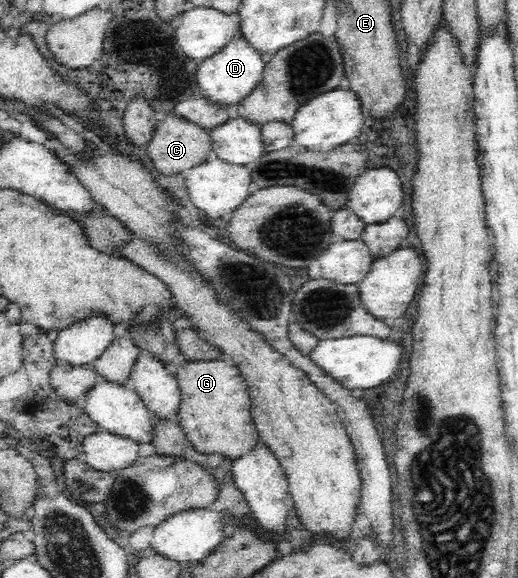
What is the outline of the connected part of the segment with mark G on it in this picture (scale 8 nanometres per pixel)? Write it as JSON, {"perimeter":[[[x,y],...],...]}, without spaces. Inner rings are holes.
{"perimeter":[[[177,329],[175,334],[173,339],[178,343],[179,353],[186,359],[176,374],[180,388],[178,423],[186,437],[203,454],[218,454],[233,460],[248,453],[260,441],[251,416],[248,384],[235,365],[218,348],[200,338],[196,330]]]}

